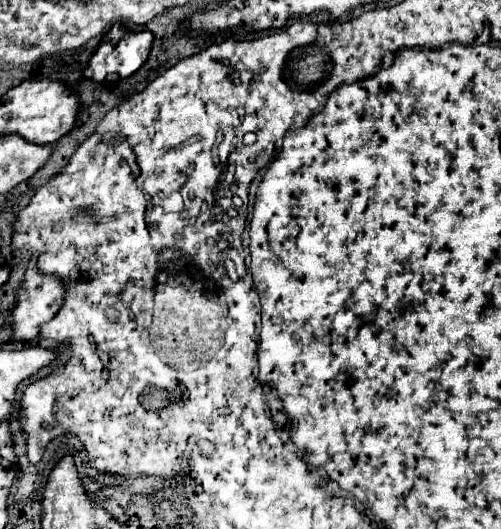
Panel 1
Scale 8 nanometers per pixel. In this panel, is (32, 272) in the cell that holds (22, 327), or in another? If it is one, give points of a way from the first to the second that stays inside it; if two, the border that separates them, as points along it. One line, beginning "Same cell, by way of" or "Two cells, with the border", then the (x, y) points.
Same cell, by way of (31, 292)

